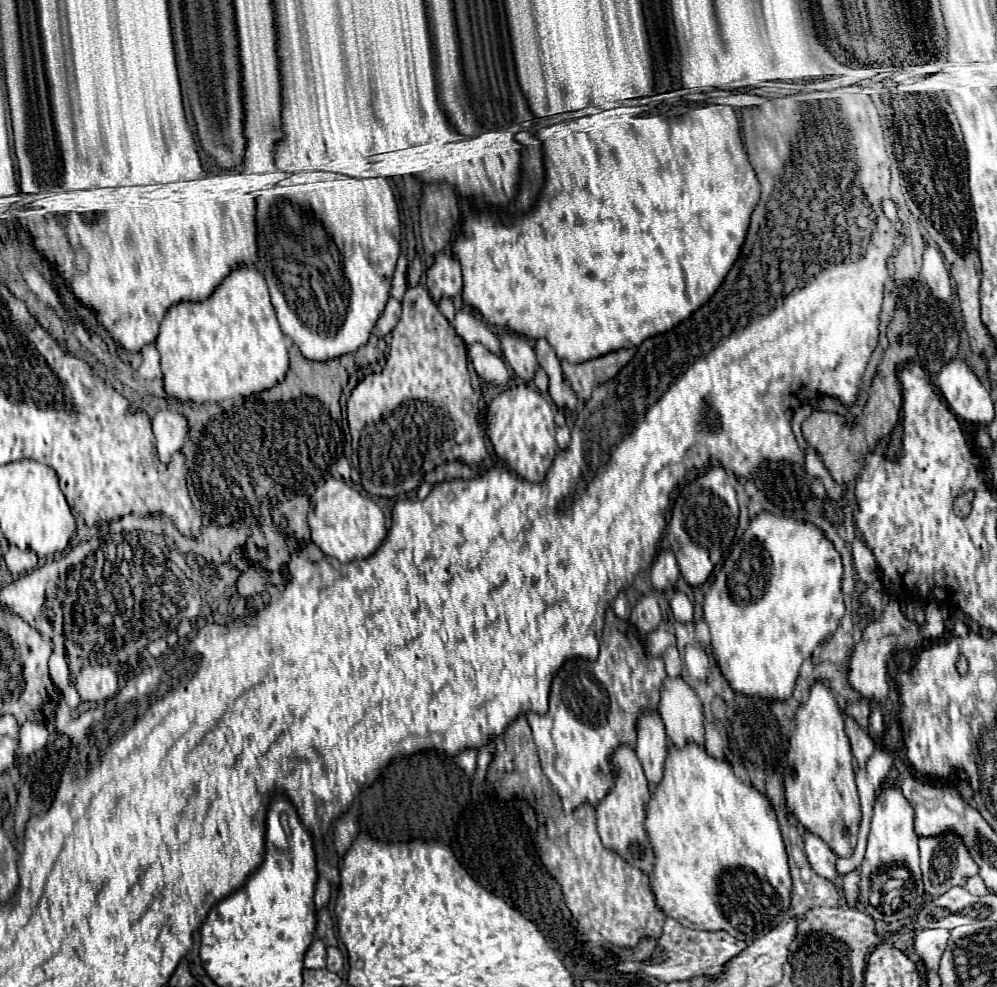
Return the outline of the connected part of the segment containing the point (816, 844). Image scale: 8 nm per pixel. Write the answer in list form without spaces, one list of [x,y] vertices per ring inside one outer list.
[[[805,833],[803,839],[805,839],[805,849],[807,849],[807,859],[809,859],[811,867],[815,869],[815,873],[829,881],[835,881],[839,877],[839,873],[835,867],[837,855],[833,853],[833,849],[813,833]]]

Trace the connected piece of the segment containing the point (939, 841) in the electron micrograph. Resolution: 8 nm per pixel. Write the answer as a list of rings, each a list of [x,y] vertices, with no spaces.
[[[955,835],[921,837],[921,871],[925,891],[933,897],[947,893],[955,885],[963,885],[969,877],[977,875],[977,865],[967,853],[963,841]]]

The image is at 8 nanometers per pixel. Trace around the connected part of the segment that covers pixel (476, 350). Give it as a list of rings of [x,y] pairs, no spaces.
[[[481,343],[469,345],[467,351],[469,351],[469,359],[471,359],[477,375],[483,381],[487,381],[487,383],[491,381],[491,383],[497,383],[497,385],[505,385],[509,381],[509,371],[507,371],[505,361],[501,357],[491,353]]]

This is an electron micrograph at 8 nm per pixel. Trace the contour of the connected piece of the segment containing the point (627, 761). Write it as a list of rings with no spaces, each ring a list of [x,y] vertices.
[[[619,747],[613,755],[613,761],[619,767],[619,777],[613,791],[597,807],[597,829],[603,845],[609,851],[623,857],[623,861],[635,865],[645,875],[651,875],[655,865],[655,851],[651,849],[651,841],[647,841],[647,829],[643,825],[647,817],[647,801],[651,799],[651,789],[643,775],[643,767],[639,765],[639,759],[631,747]]]

